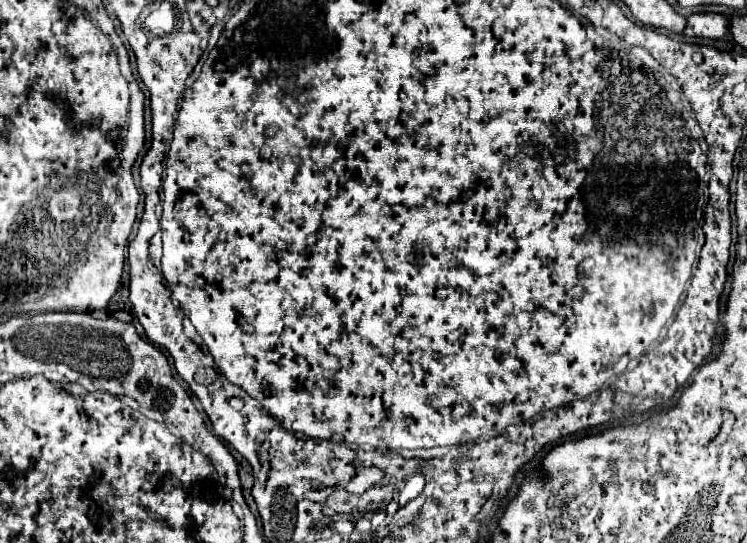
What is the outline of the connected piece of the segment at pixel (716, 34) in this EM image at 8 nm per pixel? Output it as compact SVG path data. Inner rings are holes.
M692 14L684 30L688 38L708 38L708 40L728 40L730 20L722 14Z

